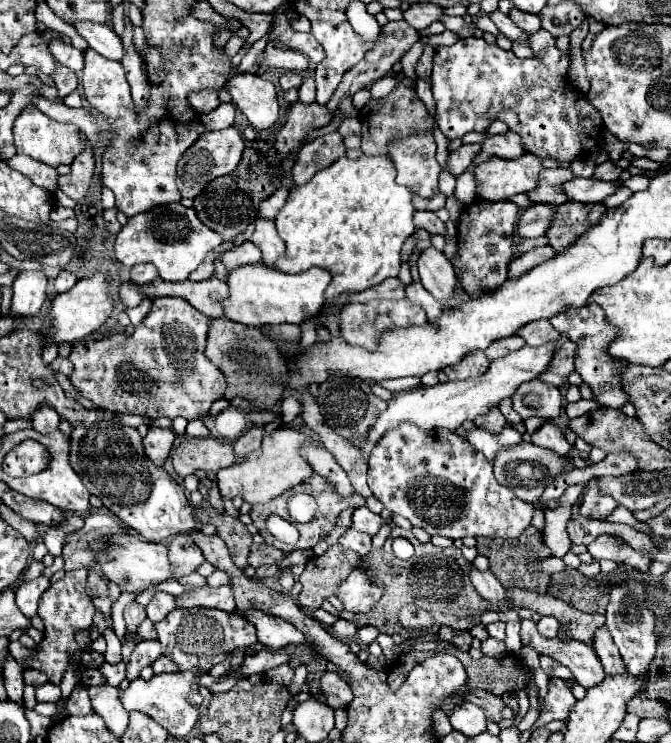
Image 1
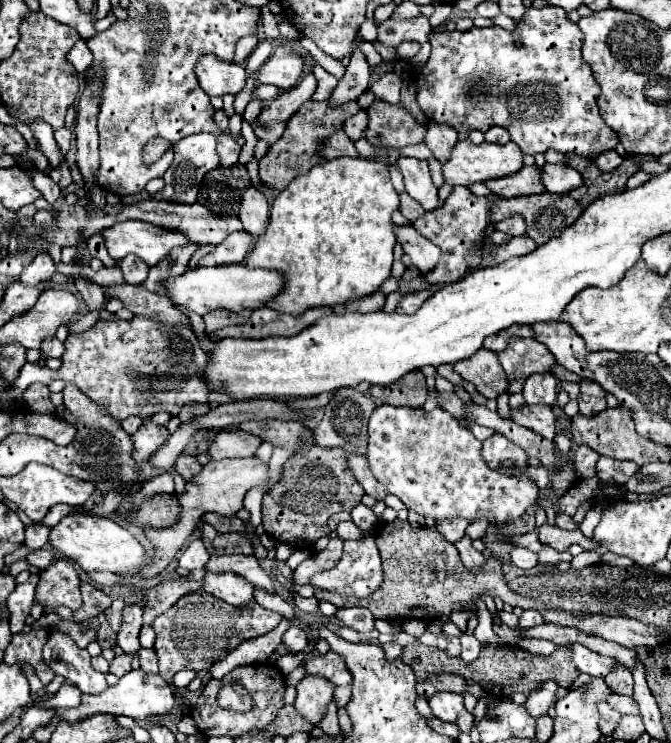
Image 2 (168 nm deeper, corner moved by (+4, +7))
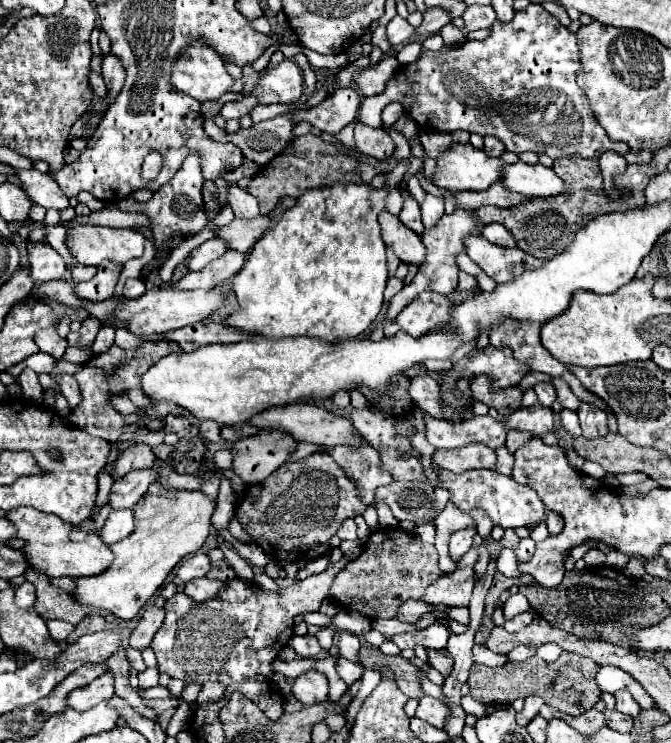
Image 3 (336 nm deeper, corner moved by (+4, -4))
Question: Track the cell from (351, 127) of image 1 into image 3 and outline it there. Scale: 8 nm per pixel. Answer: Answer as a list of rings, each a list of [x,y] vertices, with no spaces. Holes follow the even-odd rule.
[[[361,122],[355,126],[355,150],[379,160],[387,160],[393,154],[393,140],[383,128],[369,128]]]

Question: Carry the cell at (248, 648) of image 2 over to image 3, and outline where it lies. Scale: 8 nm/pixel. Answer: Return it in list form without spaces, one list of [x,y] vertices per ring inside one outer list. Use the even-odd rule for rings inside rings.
[[[205,682],[201,686],[197,700],[199,702],[211,702],[211,700],[219,700],[223,694],[225,694],[225,686],[221,682]]]

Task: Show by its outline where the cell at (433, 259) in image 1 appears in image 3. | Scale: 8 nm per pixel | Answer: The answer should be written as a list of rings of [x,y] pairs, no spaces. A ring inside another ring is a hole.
[[[389,212],[379,214],[379,224],[381,224],[381,236],[385,244],[397,254],[397,258],[405,264],[413,264],[421,268],[421,264],[425,262],[427,250],[419,240],[419,234],[403,226],[401,220]]]

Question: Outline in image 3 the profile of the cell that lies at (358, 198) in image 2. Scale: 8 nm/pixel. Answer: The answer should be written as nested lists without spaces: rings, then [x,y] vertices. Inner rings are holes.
[[[401,164],[395,166],[383,188],[373,188],[363,182],[339,182],[333,186],[311,188],[301,194],[297,204],[289,208],[249,250],[245,266],[233,278],[239,310],[233,312],[225,324],[243,328],[245,332],[259,332],[267,338],[311,336],[337,342],[341,338],[361,336],[381,312],[383,290],[389,278],[387,246],[381,238],[377,216],[387,210],[385,198],[389,196],[389,188],[395,188],[401,182],[405,170],[407,168]]]

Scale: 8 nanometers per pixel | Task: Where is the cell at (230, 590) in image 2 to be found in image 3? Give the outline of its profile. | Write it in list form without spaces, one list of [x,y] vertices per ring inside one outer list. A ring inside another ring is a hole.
[[[199,578],[199,580],[191,580],[185,584],[185,594],[193,598],[195,602],[207,602],[211,600],[211,596],[217,596],[223,588],[227,588],[227,584],[221,580]]]

